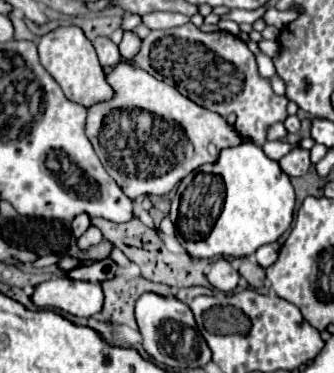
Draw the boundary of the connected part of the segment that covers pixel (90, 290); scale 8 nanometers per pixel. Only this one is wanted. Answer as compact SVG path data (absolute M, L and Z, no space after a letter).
M60 277L40 283L30 299L36 307L54 307L74 317L94 317L102 309L104 293L100 283Z

